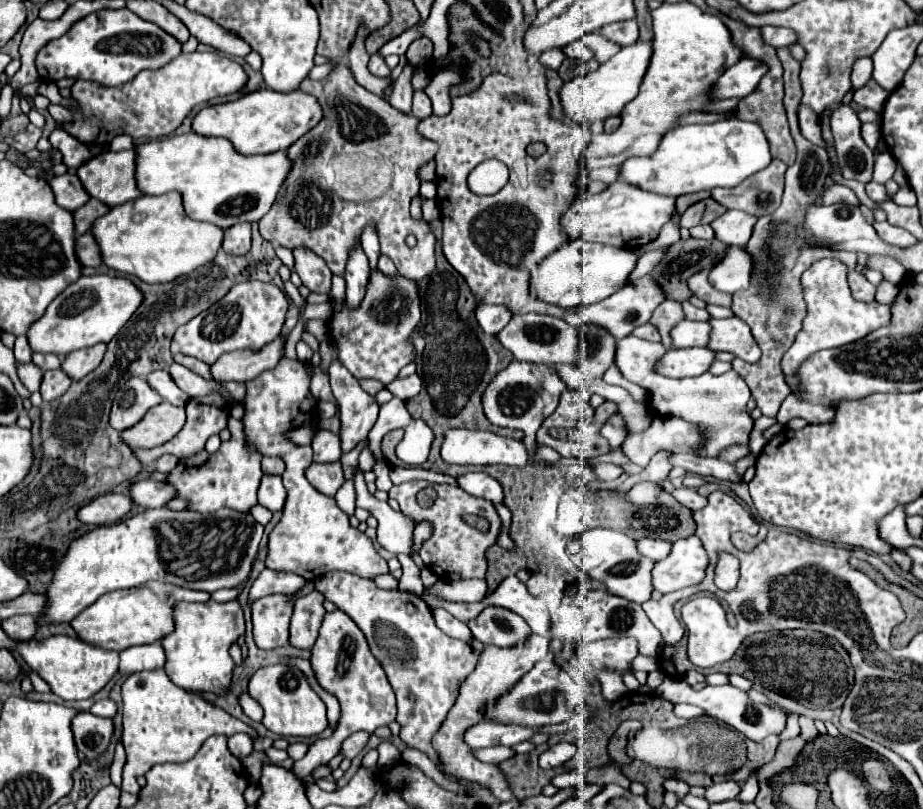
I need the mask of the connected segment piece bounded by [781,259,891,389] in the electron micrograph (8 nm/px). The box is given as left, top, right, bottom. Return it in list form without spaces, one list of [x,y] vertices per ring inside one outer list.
[[[823,259],[813,263],[801,277],[803,283],[803,295],[807,303],[807,317],[803,319],[803,329],[795,337],[795,343],[785,353],[781,365],[783,373],[787,377],[787,385],[793,389],[797,387],[795,381],[795,369],[805,361],[811,353],[827,347],[841,347],[847,343],[853,343],[857,339],[863,339],[871,331],[887,325],[891,319],[891,304],[863,303],[855,301],[851,297],[849,285],[847,285],[847,267],[835,259]]]

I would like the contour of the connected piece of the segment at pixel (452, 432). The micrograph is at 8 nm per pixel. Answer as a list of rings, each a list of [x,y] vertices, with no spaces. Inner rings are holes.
[[[449,429],[445,431],[445,439],[441,445],[441,457],[447,463],[455,465],[527,465],[531,463],[531,455],[525,451],[523,441],[515,441],[511,437],[501,437],[491,431],[471,431],[471,429]]]

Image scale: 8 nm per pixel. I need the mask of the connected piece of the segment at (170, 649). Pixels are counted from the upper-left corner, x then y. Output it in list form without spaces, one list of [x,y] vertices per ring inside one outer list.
[[[213,599],[205,603],[175,601],[173,619],[175,631],[171,631],[171,635],[165,635],[161,639],[167,657],[163,667],[165,673],[175,685],[183,689],[211,691],[223,695],[229,687],[231,671],[235,665],[229,655],[229,645],[237,641],[239,635],[245,633],[245,619],[239,601],[237,599],[227,603],[217,603]]]

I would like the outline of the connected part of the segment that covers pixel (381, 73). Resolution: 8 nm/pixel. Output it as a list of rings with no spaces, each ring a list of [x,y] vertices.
[[[371,55],[371,61],[369,61],[369,73],[373,73],[373,75],[385,79],[385,77],[391,75],[391,69],[385,65],[383,57],[379,57],[379,55]]]

